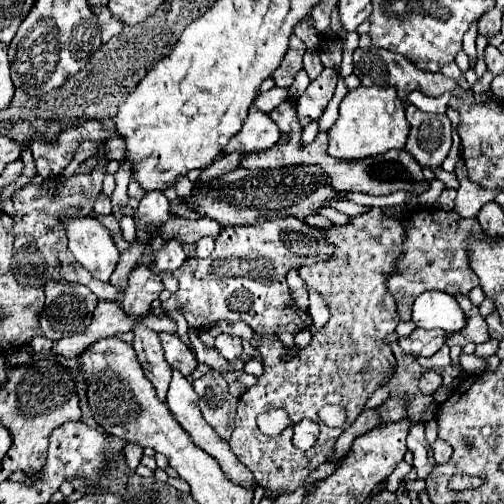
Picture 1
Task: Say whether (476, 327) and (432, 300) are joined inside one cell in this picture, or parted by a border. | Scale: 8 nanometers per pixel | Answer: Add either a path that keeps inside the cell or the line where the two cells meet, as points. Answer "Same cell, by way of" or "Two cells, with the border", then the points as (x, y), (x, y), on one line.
Two cells, with the border (448, 334), (457, 334), (457, 331), (461, 331), (467, 322), (465, 312), (457, 303), (456, 296)

